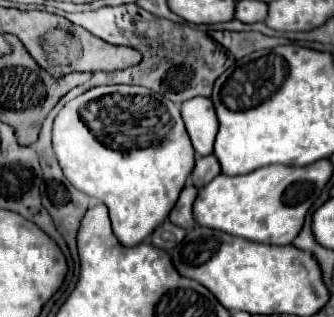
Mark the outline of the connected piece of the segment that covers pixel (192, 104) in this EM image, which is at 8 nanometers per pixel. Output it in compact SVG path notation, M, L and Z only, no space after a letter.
M190 98L182 102L182 120L198 156L212 154L212 144L218 132L218 120L210 98Z

